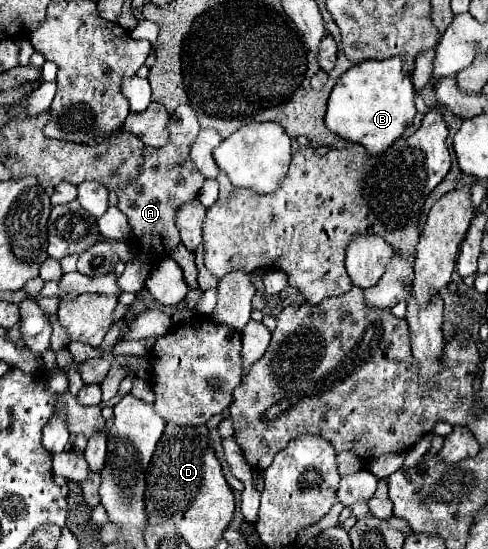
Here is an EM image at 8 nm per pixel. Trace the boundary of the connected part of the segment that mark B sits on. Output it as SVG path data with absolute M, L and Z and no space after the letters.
M400 57L364 61L350 67L334 85L324 123L328 125L328 131L338 137L362 145L368 155L380 155L404 133L408 125L412 125L416 115L414 93L412 77L402 73Z

